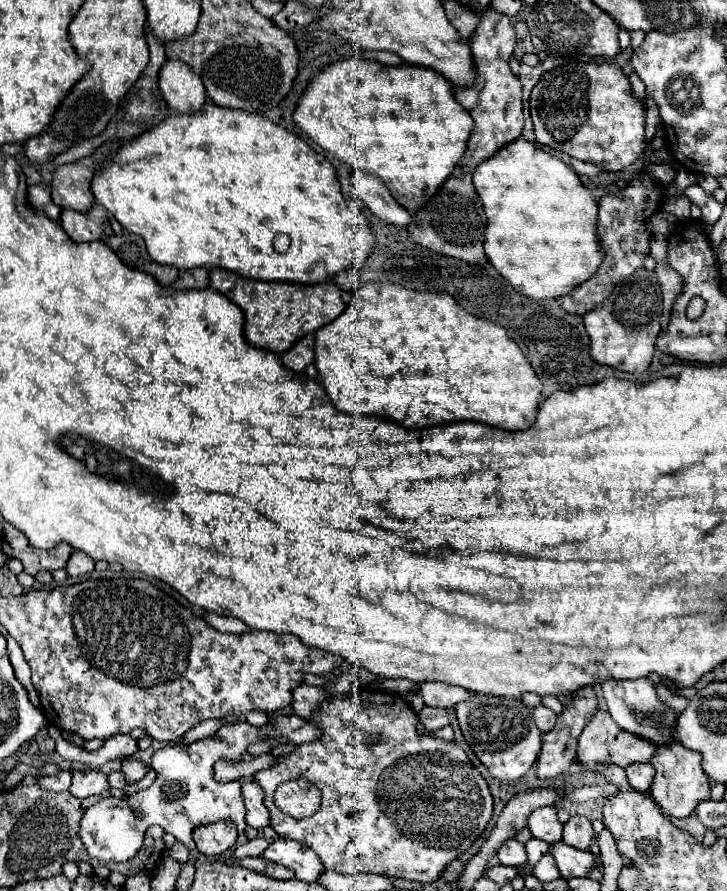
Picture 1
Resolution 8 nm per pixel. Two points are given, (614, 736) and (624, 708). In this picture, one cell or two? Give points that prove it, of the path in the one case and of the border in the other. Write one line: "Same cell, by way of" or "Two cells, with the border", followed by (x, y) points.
Two cells, with the border (608, 710), (613, 721), (619, 727), (638, 735), (638, 738), (648, 739), (648, 742), (653, 742), (660, 746)

